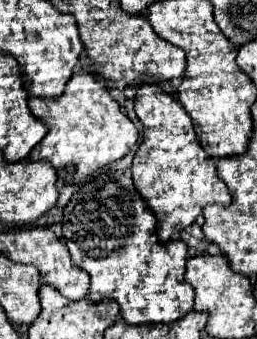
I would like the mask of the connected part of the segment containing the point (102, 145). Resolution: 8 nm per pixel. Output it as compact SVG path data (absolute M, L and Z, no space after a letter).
M83 69L69 79L61 99L37 99L29 95L29 107L33 115L49 127L49 133L33 147L29 159L49 161L57 169L61 185L87 181L93 173L121 159L139 139L137 127L109 95L105 83Z

